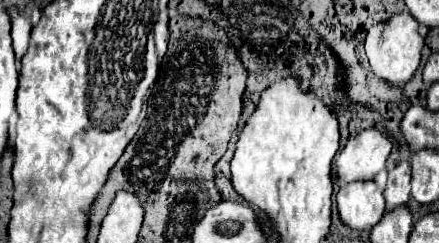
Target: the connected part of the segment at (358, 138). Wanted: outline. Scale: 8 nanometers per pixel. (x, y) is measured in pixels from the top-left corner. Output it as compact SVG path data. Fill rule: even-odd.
M369 127L349 137L343 151L335 157L337 177L341 183L373 179L385 169L385 161L393 149L393 141L379 129Z

